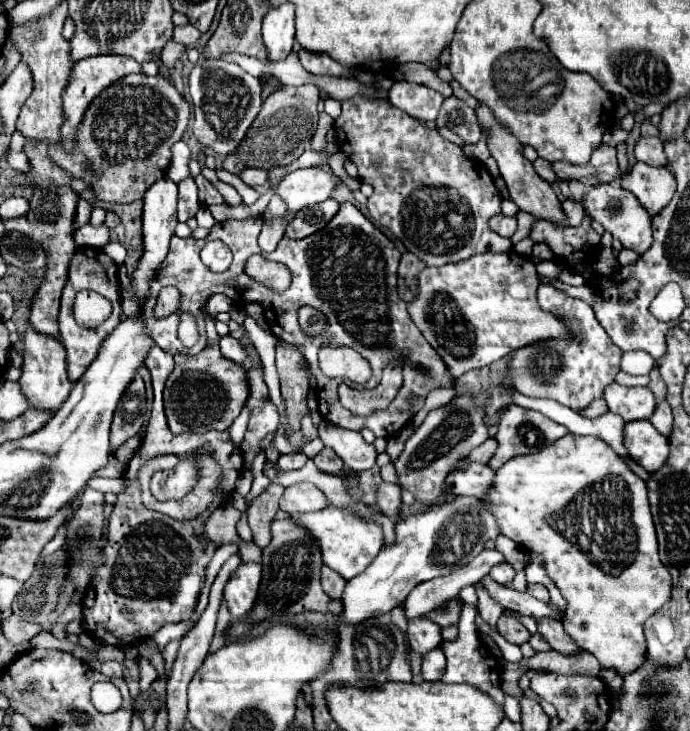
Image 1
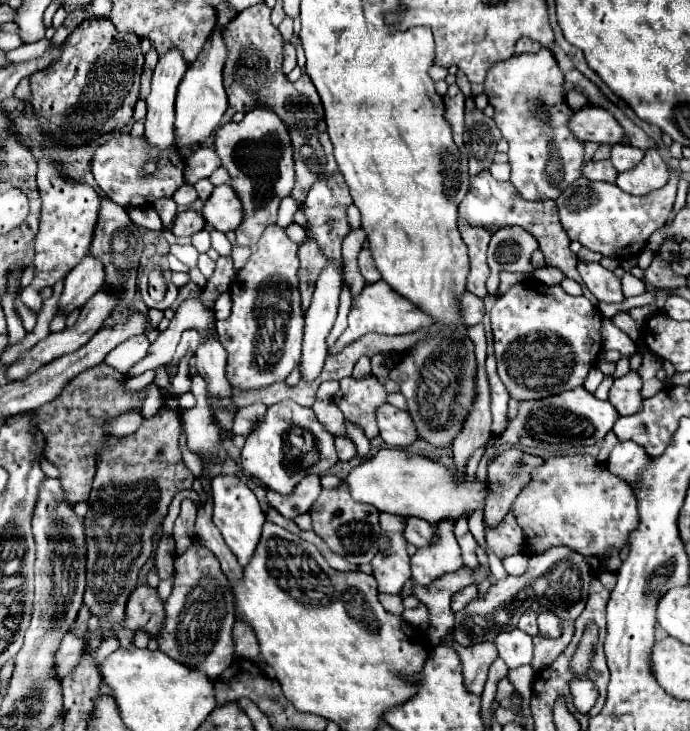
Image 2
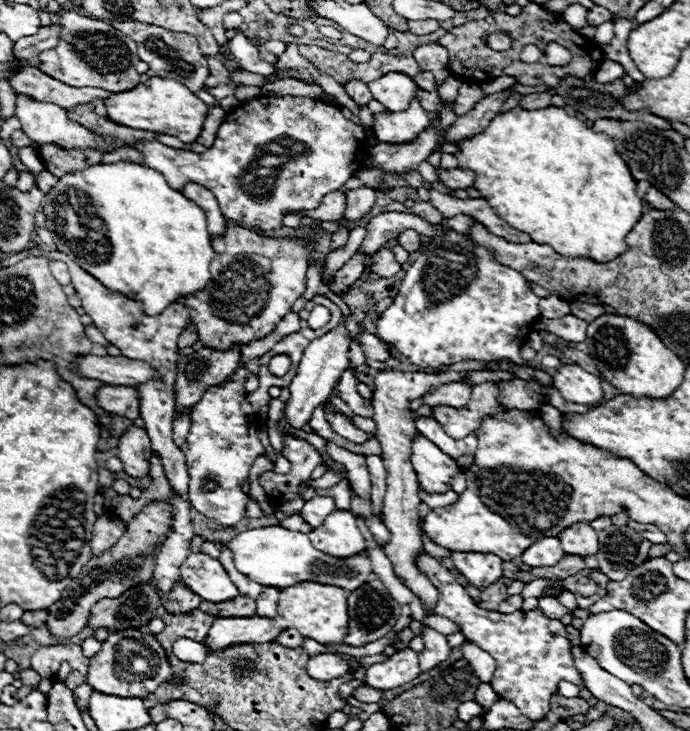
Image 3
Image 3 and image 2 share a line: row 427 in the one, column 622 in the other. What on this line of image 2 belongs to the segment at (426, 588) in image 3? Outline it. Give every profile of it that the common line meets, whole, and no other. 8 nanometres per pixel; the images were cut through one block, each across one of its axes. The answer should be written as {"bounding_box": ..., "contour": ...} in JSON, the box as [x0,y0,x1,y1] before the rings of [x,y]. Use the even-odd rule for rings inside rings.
{"bounding_box":[608,372,642,416],"contour":[[[628,372],[626,376],[614,380],[608,400],[618,410],[618,414],[622,416],[636,414],[642,408],[640,388],[642,388],[642,378],[638,376],[638,372]]]}

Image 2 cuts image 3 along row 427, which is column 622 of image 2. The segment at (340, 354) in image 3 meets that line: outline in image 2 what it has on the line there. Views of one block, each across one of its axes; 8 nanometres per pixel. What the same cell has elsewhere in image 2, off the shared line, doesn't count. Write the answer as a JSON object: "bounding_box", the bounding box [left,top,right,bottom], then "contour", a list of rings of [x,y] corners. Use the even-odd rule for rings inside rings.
{"bounding_box":[578,262,626,304],"contour":[[[578,262],[578,272],[580,272],[584,284],[588,286],[588,290],[600,302],[620,304],[626,300],[622,294],[622,288],[620,288],[620,278],[616,278],[614,272],[602,268],[598,262],[592,262],[592,264]]]}

